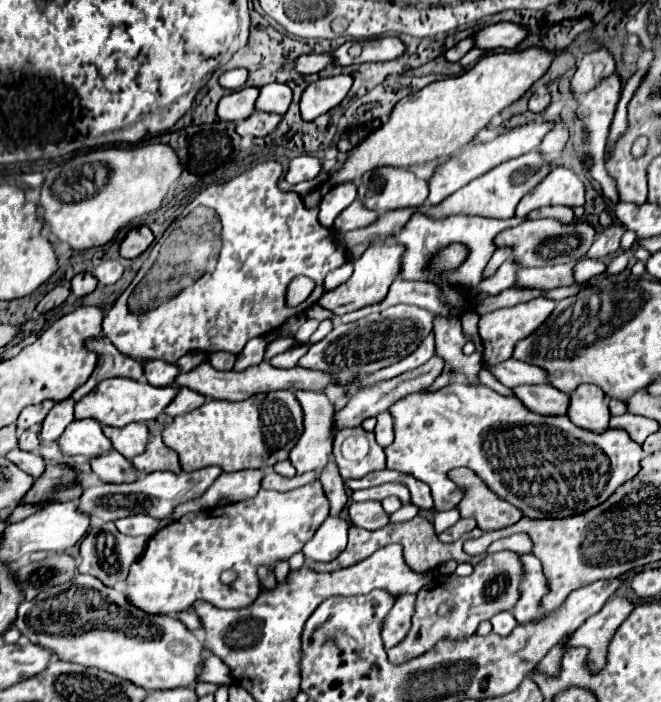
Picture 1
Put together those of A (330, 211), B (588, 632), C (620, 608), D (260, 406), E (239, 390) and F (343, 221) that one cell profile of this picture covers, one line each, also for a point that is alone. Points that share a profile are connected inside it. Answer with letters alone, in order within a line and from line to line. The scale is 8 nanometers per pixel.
A
B C
D
E
F

